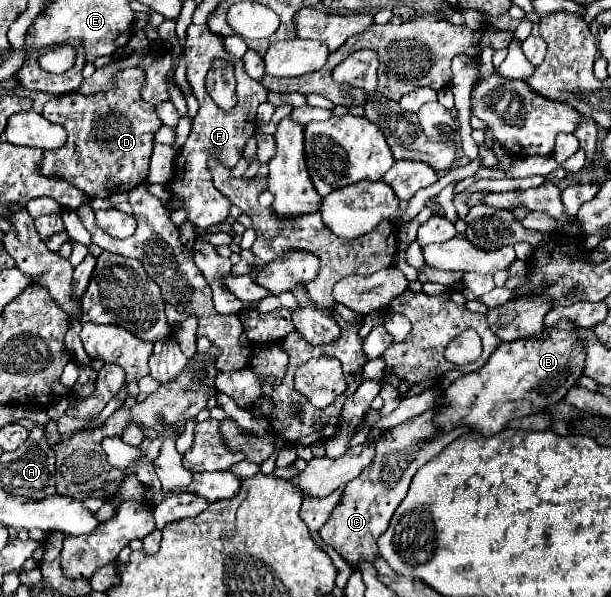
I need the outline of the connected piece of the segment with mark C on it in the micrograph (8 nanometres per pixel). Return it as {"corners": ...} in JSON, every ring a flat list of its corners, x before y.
{"corners":[[428,410,392,428,390,434,376,446,374,462,356,480,346,484,342,502,334,508,332,516,322,526,320,538,332,546,350,566,358,566,360,562,374,562,378,558,376,540,388,528,388,522,398,504,406,498,410,480,416,470,466,432,466,428,454,428,448,434,438,434,432,426,432,416,434,410]]}

